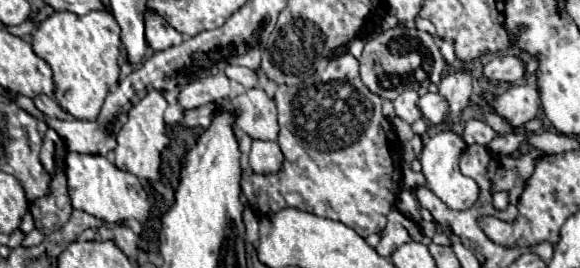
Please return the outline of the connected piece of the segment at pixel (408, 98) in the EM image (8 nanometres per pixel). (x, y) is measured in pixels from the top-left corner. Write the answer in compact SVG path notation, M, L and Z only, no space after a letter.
M404 90L404 92L394 100L396 116L400 116L402 120L406 120L408 124L412 124L412 122L416 122L418 118L422 118L416 102L418 102L416 90Z

